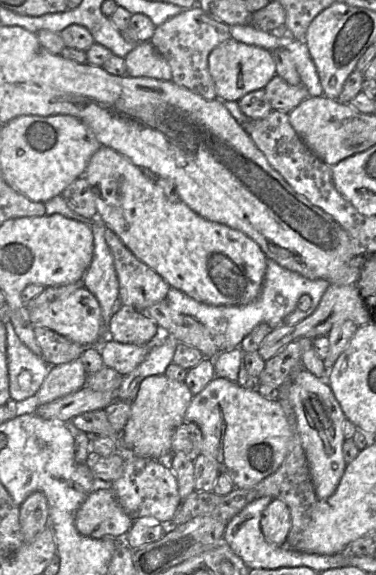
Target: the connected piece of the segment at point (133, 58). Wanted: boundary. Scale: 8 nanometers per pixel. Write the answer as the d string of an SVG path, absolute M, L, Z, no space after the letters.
M151 41L136 43L135 48L125 57L127 75L130 77L146 77L171 81L172 71L166 59L155 49Z

